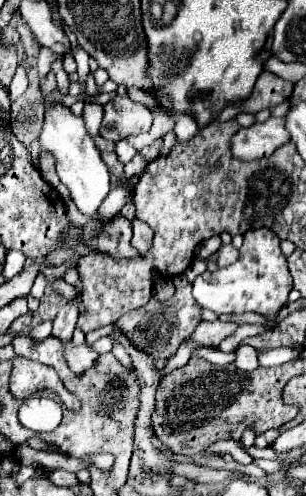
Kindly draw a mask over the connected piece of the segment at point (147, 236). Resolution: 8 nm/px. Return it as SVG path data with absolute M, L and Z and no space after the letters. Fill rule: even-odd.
M131 220L133 226L133 238L131 238L131 246L139 252L145 254L151 248L151 240L153 240L153 230L141 222L141 220Z

